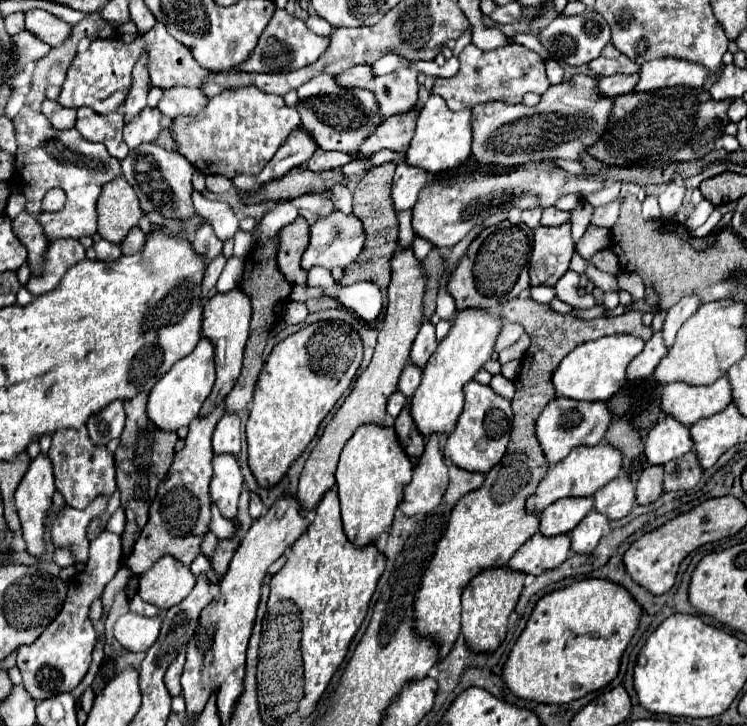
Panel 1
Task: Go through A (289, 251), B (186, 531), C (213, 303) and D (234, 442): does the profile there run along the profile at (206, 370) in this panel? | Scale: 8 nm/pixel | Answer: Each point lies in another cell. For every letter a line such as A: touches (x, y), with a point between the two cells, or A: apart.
A: apart
B: touches (192, 420)
C: touches (215, 371)
D: apart

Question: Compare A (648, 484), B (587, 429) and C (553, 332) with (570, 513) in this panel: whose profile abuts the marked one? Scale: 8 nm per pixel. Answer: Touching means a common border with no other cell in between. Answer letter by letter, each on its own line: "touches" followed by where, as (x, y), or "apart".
A: apart
B: apart
C: touches (538, 522)

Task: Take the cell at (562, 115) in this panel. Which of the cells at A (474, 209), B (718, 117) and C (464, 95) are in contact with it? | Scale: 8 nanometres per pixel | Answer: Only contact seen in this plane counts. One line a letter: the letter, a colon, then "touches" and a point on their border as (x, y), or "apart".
A: touches (545, 159)
B: touches (605, 127)
C: touches (496, 99)

